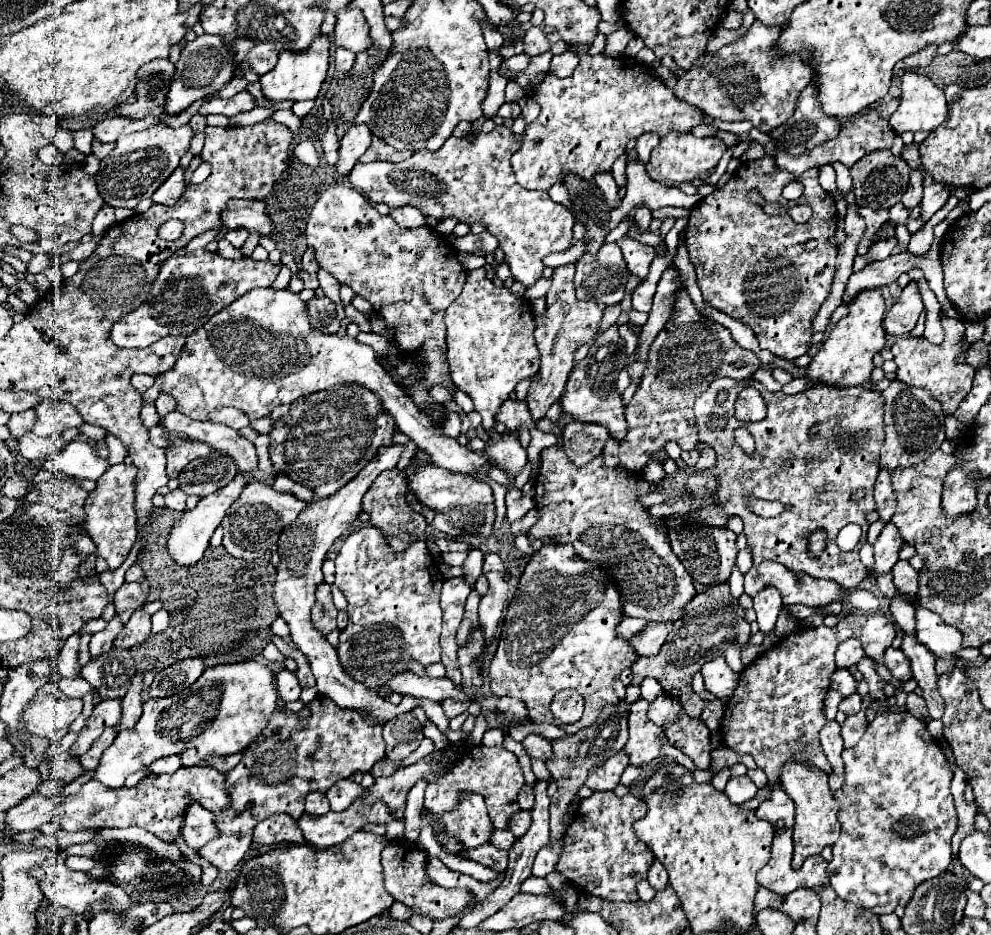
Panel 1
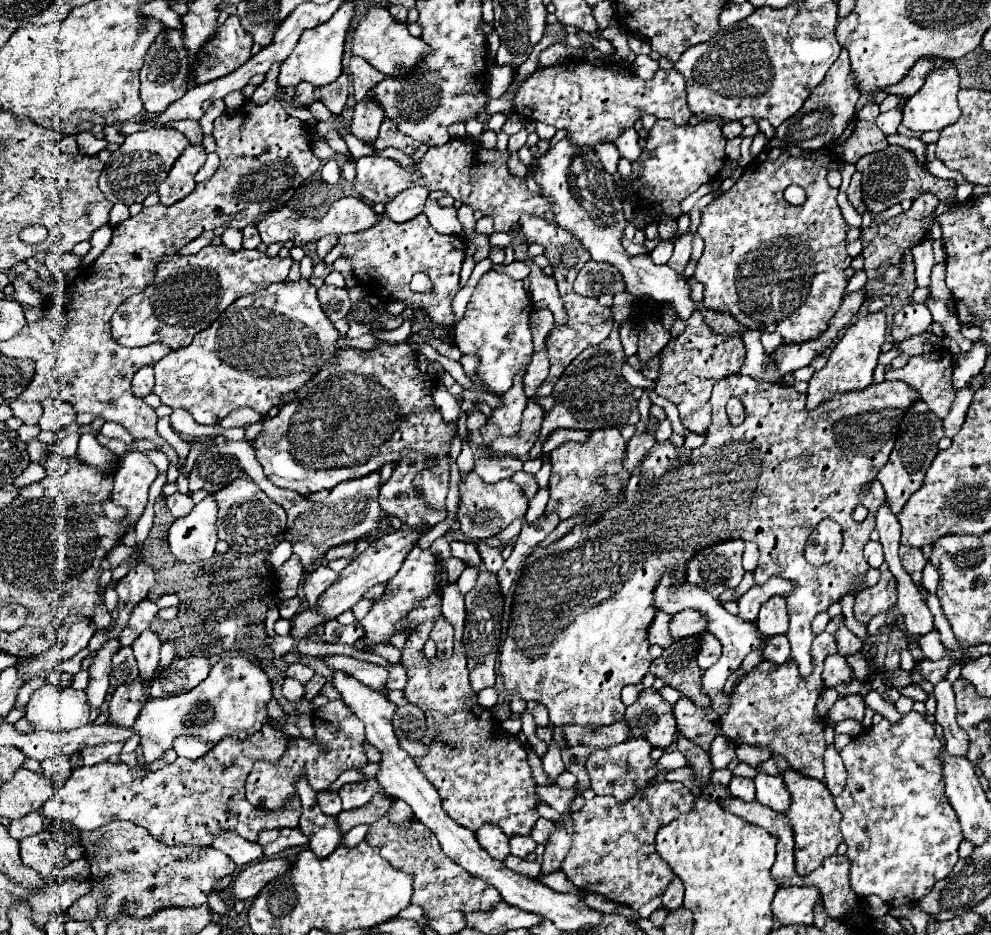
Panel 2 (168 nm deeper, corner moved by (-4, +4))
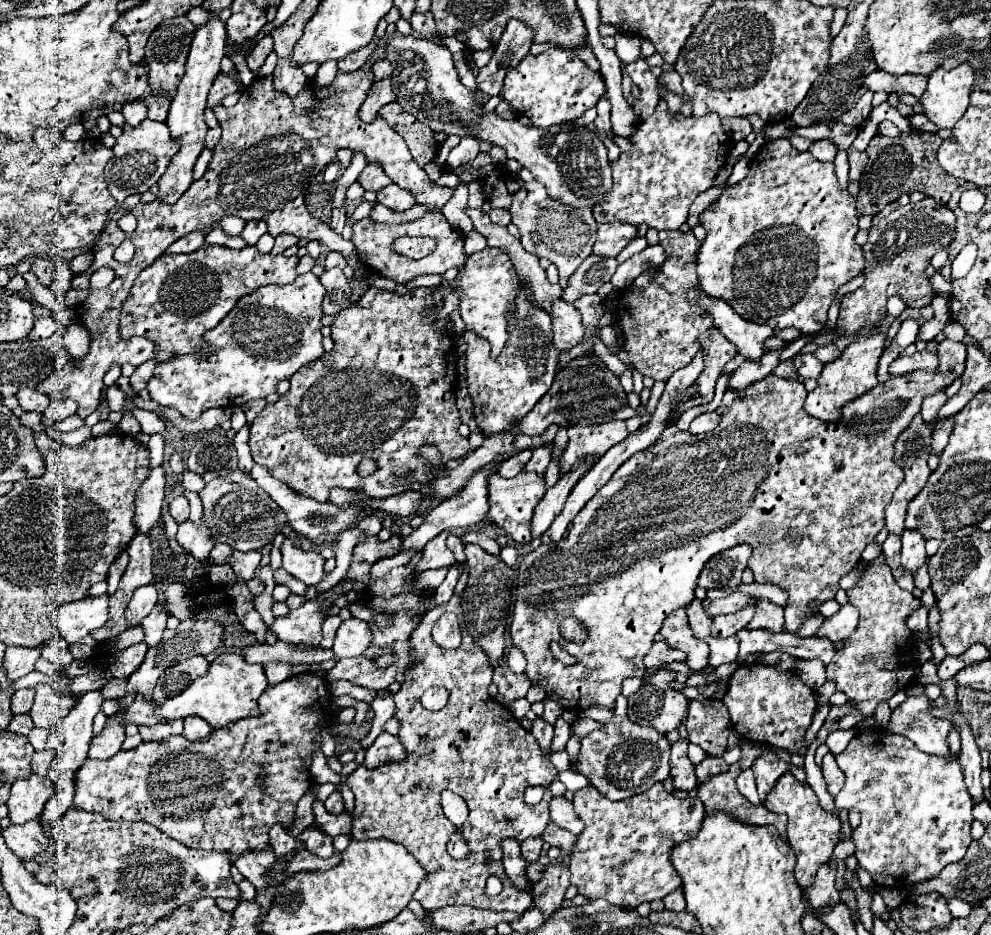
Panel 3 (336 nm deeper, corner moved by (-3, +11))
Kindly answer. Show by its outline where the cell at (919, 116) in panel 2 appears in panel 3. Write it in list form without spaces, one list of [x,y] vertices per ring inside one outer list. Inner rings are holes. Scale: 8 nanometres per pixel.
[[[965,62],[953,70],[937,68],[929,76],[929,86],[921,96],[927,118],[939,128],[953,128],[969,106],[975,72]]]

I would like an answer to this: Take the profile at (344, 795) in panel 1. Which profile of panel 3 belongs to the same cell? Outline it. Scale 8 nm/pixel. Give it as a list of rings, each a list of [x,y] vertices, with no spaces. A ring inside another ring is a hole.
[[[453,594],[453,598],[443,604],[431,608],[421,624],[415,628],[411,636],[411,646],[415,652],[417,664],[405,674],[403,688],[395,694],[395,718],[399,720],[399,740],[405,748],[407,758],[403,762],[387,762],[385,766],[379,766],[375,770],[369,770],[365,766],[359,766],[347,776],[347,786],[355,794],[355,820],[353,820],[353,830],[351,834],[355,840],[375,840],[375,838],[387,838],[391,842],[403,844],[415,860],[427,870],[427,878],[421,882],[421,886],[415,892],[415,900],[427,910],[439,910],[443,906],[473,906],[473,908],[487,908],[487,910],[509,910],[509,912],[519,912],[523,914],[525,910],[531,908],[531,894],[529,892],[519,892],[511,880],[507,878],[503,870],[503,850],[501,844],[505,838],[515,838],[517,842],[523,842],[527,838],[541,836],[547,822],[549,822],[549,802],[553,794],[547,790],[547,786],[557,780],[557,768],[543,756],[539,744],[535,742],[533,734],[527,732],[519,720],[509,712],[507,706],[495,702],[489,694],[487,688],[491,684],[493,676],[493,666],[487,662],[487,654],[475,646],[475,640],[471,634],[467,634],[463,626],[463,642],[455,650],[439,650],[431,638],[431,628],[437,622],[437,618],[443,612],[455,612],[461,626],[463,626],[463,610],[461,610],[461,598]],[[431,686],[445,686],[451,696],[449,702],[443,710],[439,712],[429,712],[421,706],[419,698],[421,694],[431,688]],[[529,786],[543,786],[545,794],[539,804],[527,804],[523,800],[523,792]],[[451,790],[459,794],[467,806],[469,806],[469,818],[471,818],[471,828],[463,828],[463,836],[467,838],[467,844],[471,848],[471,856],[467,860],[455,860],[447,852],[447,840],[449,836],[457,830],[453,822],[443,814],[441,810],[441,792]],[[485,852],[491,858],[489,864],[485,864]],[[489,876],[499,876],[503,882],[503,892],[499,896],[485,896],[485,882]]]

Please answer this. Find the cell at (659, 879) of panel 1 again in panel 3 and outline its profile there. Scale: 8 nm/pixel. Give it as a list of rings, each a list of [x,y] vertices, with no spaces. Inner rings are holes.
[[[677,888],[673,894],[667,894],[663,898],[663,902],[665,902],[667,910],[673,910],[673,912],[685,910],[685,898],[683,898],[683,890],[681,888]]]

